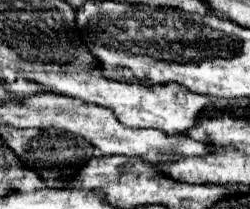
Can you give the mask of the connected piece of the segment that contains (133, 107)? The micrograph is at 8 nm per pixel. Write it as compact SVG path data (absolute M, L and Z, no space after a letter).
M22 72L28 80L50 88L52 92L74 96L80 100L90 100L98 106L110 108L118 120L130 128L158 128L166 134L182 134L196 126L200 112L210 104L210 98L190 92L180 84L140 84L140 82L118 82L102 74L56 74L56 72Z

